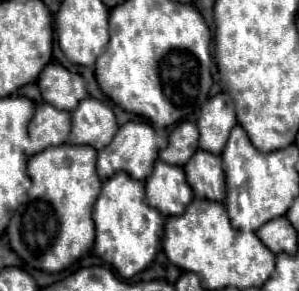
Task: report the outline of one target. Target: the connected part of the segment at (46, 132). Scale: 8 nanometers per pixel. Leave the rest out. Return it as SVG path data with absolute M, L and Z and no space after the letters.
M48 103L36 107L34 119L30 123L30 135L34 141L34 151L28 151L28 155L34 155L46 147L58 147L64 145L70 133L70 113L60 111Z

